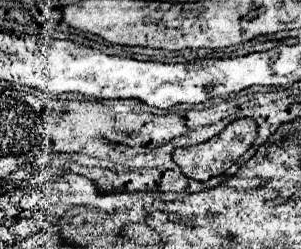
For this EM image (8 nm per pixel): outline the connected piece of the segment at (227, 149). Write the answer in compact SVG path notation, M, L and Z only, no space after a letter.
M239 118L239 120L233 120L221 136L213 138L213 140L207 140L203 144L197 144L197 146L189 146L189 148L175 148L171 158L173 162L181 168L181 172L187 176L187 178L193 178L193 180L199 180L199 182L205 182L213 176L219 176L219 174L225 174L235 162L239 156L243 156L255 142L257 138L257 124L251 120L251 118Z

